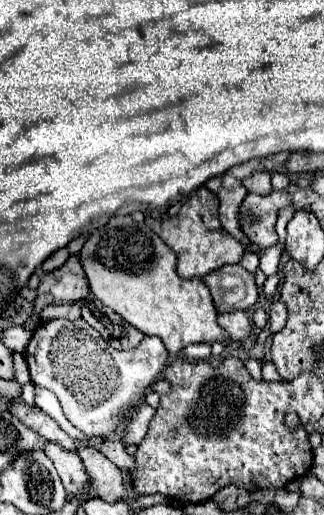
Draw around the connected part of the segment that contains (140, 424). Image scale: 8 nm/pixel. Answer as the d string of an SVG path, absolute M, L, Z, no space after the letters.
M142 403L142 405L138 407L136 415L130 419L126 431L124 431L124 443L134 443L134 445L138 445L138 443L146 437L146 431L148 431L148 425L150 425L154 413L156 413L154 407Z

